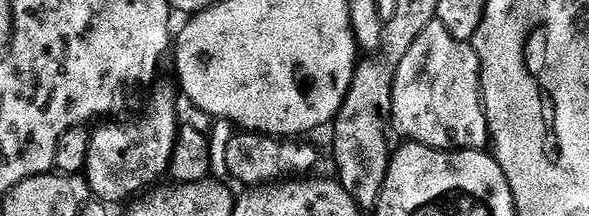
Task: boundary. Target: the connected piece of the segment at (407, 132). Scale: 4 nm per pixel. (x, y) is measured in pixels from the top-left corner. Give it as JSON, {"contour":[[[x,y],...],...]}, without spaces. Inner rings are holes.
{"contour":[[[440,21],[428,24],[398,63],[392,84],[390,125],[405,142],[431,149],[483,150],[489,144],[479,57],[469,42],[454,39]]]}

